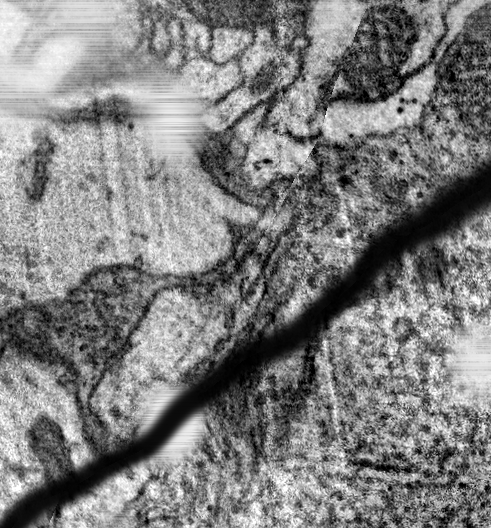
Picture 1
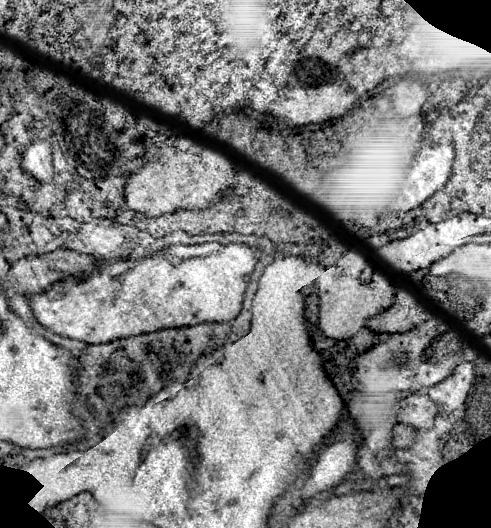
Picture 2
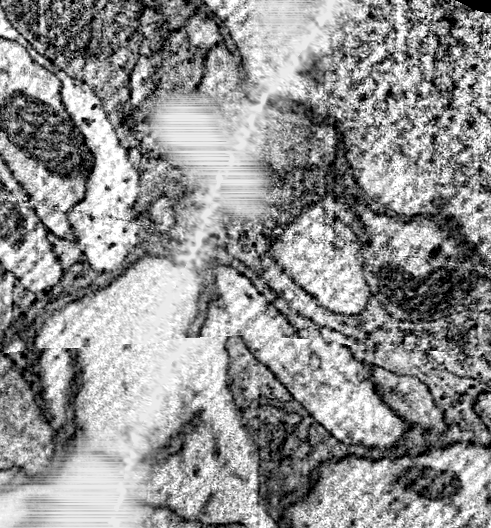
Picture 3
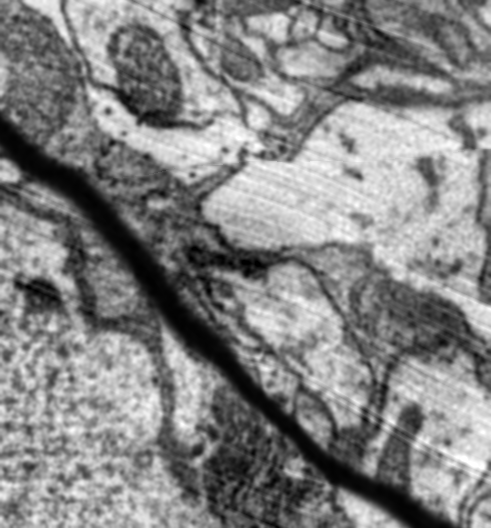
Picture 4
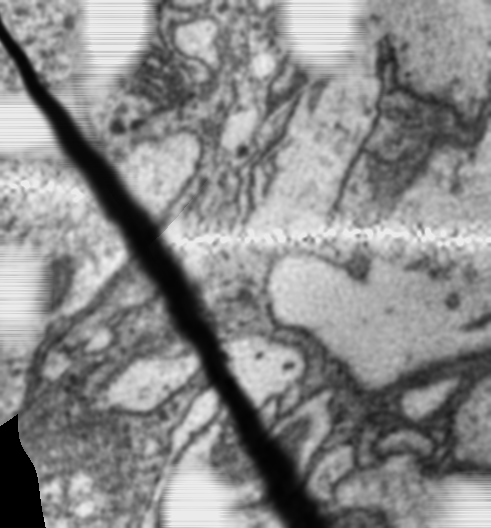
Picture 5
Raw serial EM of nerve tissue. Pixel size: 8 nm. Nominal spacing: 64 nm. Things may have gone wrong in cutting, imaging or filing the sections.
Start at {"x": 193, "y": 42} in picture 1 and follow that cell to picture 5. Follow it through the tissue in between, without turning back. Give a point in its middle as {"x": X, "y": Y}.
{"x": 333, "y": 467}

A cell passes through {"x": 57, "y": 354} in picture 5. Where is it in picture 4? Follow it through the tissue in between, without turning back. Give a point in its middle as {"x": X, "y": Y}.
{"x": 5, "y": 169}

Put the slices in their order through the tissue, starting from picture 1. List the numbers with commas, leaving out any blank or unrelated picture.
1, 4, 3, 2, 5

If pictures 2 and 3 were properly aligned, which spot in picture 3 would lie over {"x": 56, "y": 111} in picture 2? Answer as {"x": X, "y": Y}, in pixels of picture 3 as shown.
{"x": 475, "y": 293}

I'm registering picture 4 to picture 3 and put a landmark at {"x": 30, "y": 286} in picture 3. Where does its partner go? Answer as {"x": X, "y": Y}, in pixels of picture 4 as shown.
{"x": 302, "y": 92}

